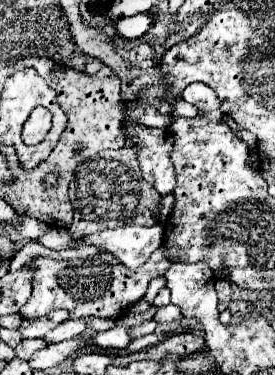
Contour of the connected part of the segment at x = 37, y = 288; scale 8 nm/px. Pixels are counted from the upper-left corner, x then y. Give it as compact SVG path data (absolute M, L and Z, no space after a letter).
M102 252L100 258L93 257L91 260L73 259L69 262L36 257L30 264L36 268L36 274L32 280L34 288L28 302L20 308L20 314L26 320L42 318L54 310L68 310L70 318L98 316L106 320L116 320L134 302L144 298L150 280L156 276L164 276L164 272L170 268L172 262L168 262L166 252L164 254L152 252L148 262L144 262L136 270L130 270L130 268L124 268L124 264L120 264L120 260L116 260L112 254Z

